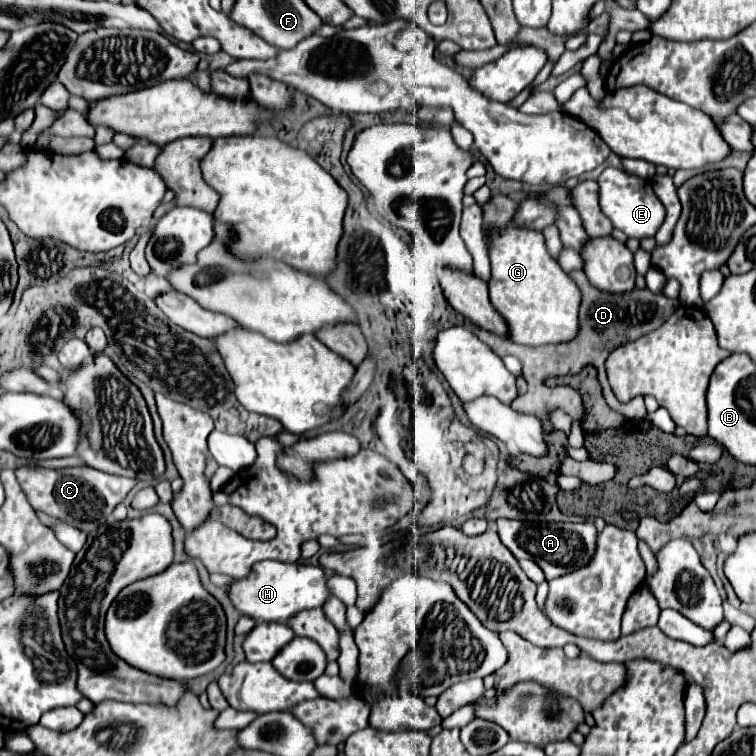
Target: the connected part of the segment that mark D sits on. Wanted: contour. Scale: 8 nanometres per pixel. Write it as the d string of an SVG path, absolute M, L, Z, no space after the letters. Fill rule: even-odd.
M571 271L569 273L571 279L577 283L577 287L583 293L583 301L581 301L581 335L573 341L573 343L559 343L557 347L525 347L525 345L517 345L509 339L497 339L497 335L489 335L487 331L481 331L477 327L473 327L469 321L467 325L479 335L479 339L483 339L499 357L505 355L515 355L517 359L521 359L523 363L523 375L527 382L527 393L522 397L518 397L512 402L512 407L521 413L533 413L541 419L545 433L553 431L553 425L549 421L551 411L555 409L563 409L569 417L571 417L571 431L569 431L569 445L571 447L583 447L583 421L585 421L585 407L583 407L583 399L575 389L551 389L545 385L547 377L565 377L565 375L575 375L577 371L581 371L581 367L585 367L587 363L593 363L599 371L599 381L603 387L603 395L607 405L623 415L631 415L633 419L641 419L639 415L645 415L645 405L643 405L643 397L635 397L631 403L621 403L609 381L607 381L607 373L605 373L605 361L607 355L625 345L631 343L651 331L655 331L657 327L663 325L663 321L667 321L673 313L675 313L675 299L669 299L665 295L657 295L651 293L649 289L633 289L629 295L605 295L601 291L597 291L595 287L591 287L591 283L587 281L583 271Z

